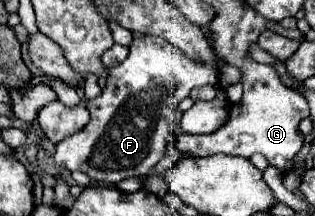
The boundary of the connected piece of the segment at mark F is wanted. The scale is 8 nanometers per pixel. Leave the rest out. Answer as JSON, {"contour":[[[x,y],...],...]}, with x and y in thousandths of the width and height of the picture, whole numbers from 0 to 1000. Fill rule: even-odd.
{"contour":[[[508,167],[432,176],[413,204],[406,269],[349,315],[343,389],[324,435],[273,472],[286,519],[273,593],[178,676],[178,769],[235,796],[260,787],[267,759],[267,806],[292,824],[298,861],[356,861],[394,824],[470,806],[470,787],[521,722],[527,685],[559,648],[559,491],[571,463],[584,463],[610,407],[686,389],[692,352],[679,315],[597,278],[559,204]],[[483,417],[527,417],[527,454],[514,472],[476,472]],[[438,481],[457,500],[432,500]]]}

